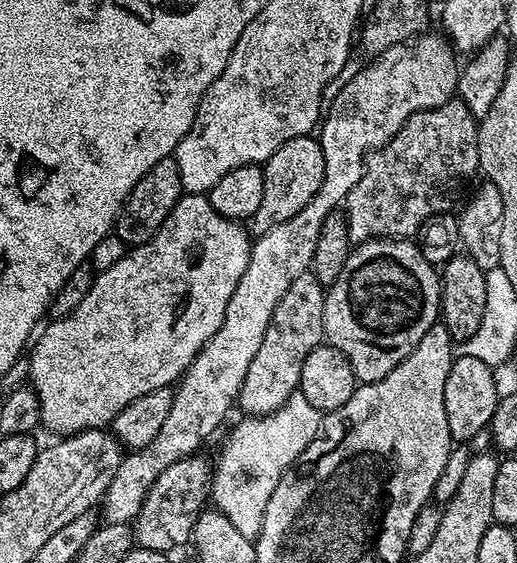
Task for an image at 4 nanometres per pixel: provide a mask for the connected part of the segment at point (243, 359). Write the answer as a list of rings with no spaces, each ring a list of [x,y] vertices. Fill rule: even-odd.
[[[422,34],[406,43],[396,44],[380,53],[369,65],[358,67],[350,80],[340,85],[333,105],[328,105],[319,124],[319,139],[323,150],[323,186],[295,218],[287,218],[287,222],[279,222],[279,226],[267,230],[267,234],[256,237],[249,250],[247,270],[243,270],[243,278],[235,286],[235,294],[231,294],[231,302],[227,302],[227,310],[223,314],[223,322],[219,330],[199,350],[199,354],[191,362],[179,383],[176,385],[171,402],[171,410],[163,426],[159,426],[159,434],[147,442],[147,446],[122,455],[119,470],[115,470],[115,478],[107,486],[105,495],[99,504],[99,512],[106,524],[129,524],[137,519],[143,506],[143,498],[147,498],[147,490],[167,470],[167,466],[175,466],[175,462],[185,460],[198,451],[197,448],[221,423],[225,415],[237,404],[237,395],[243,386],[243,378],[247,378],[247,366],[251,366],[251,358],[259,351],[263,342],[263,334],[267,334],[267,326],[271,322],[271,314],[275,314],[275,306],[279,306],[279,298],[287,294],[291,282],[299,278],[299,274],[310,271],[315,242],[319,242],[319,229],[323,226],[323,218],[327,214],[340,209],[345,203],[347,194],[359,182],[365,169],[365,158],[377,148],[382,148],[393,135],[405,125],[407,118],[417,112],[431,110],[435,106],[443,106],[457,91],[457,74],[459,71],[458,53],[444,35],[429,36]]]

